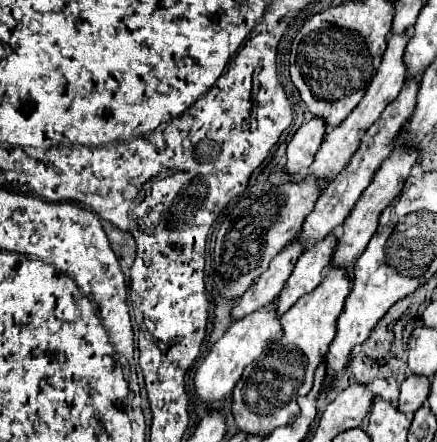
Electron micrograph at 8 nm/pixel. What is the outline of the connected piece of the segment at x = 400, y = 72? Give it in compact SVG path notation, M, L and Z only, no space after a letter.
M389 35L387 39L387 49L385 49L385 57L377 69L377 75L373 77L365 97L361 99L361 105L357 105L357 109L353 109L353 113L349 113L349 117L337 125L337 129L327 129L327 135L325 135L325 141L319 149L319 153L315 155L315 161L313 165L309 167L309 173L317 175L317 177L325 177L323 183L329 185L329 181L333 177L337 177L341 173L341 169L345 169L345 165L349 163L349 159L353 157L353 153L357 151L359 147L359 141L361 137L365 135L365 131L379 119L379 113L399 95L403 83L405 83L405 63L403 63L403 51L405 51L405 45L409 41L409 35Z

